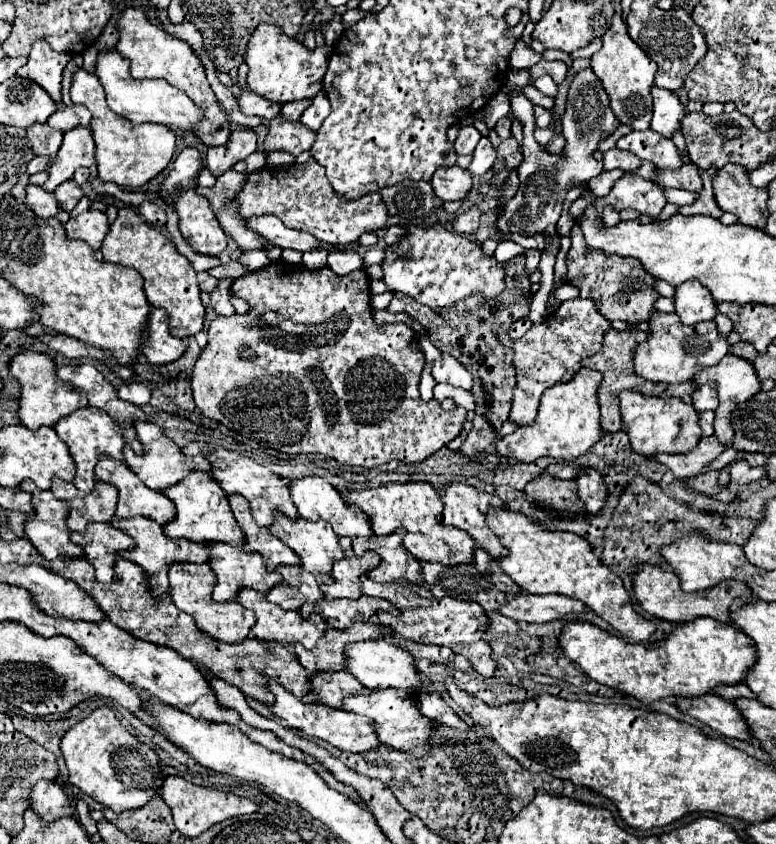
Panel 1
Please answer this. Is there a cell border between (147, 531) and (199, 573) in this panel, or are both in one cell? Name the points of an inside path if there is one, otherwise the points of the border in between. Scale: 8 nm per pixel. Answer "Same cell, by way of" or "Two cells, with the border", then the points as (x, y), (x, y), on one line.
Two cells, with the border (169, 595), (170, 581), (168, 578), (168, 572), (171, 565), (177, 565), (177, 563), (203, 564), (204, 562), (208, 561)

